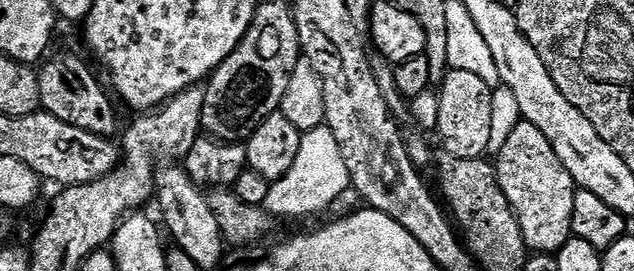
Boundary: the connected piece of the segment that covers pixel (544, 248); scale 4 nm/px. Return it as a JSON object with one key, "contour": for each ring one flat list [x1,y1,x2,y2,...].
{"contour":[[522,119,493,163,497,182,505,198,509,198,509,206,515,211,528,249,535,254,557,254,572,237,573,198,577,185,569,170,561,166,557,150,549,146,549,138,545,138,537,126]]}

